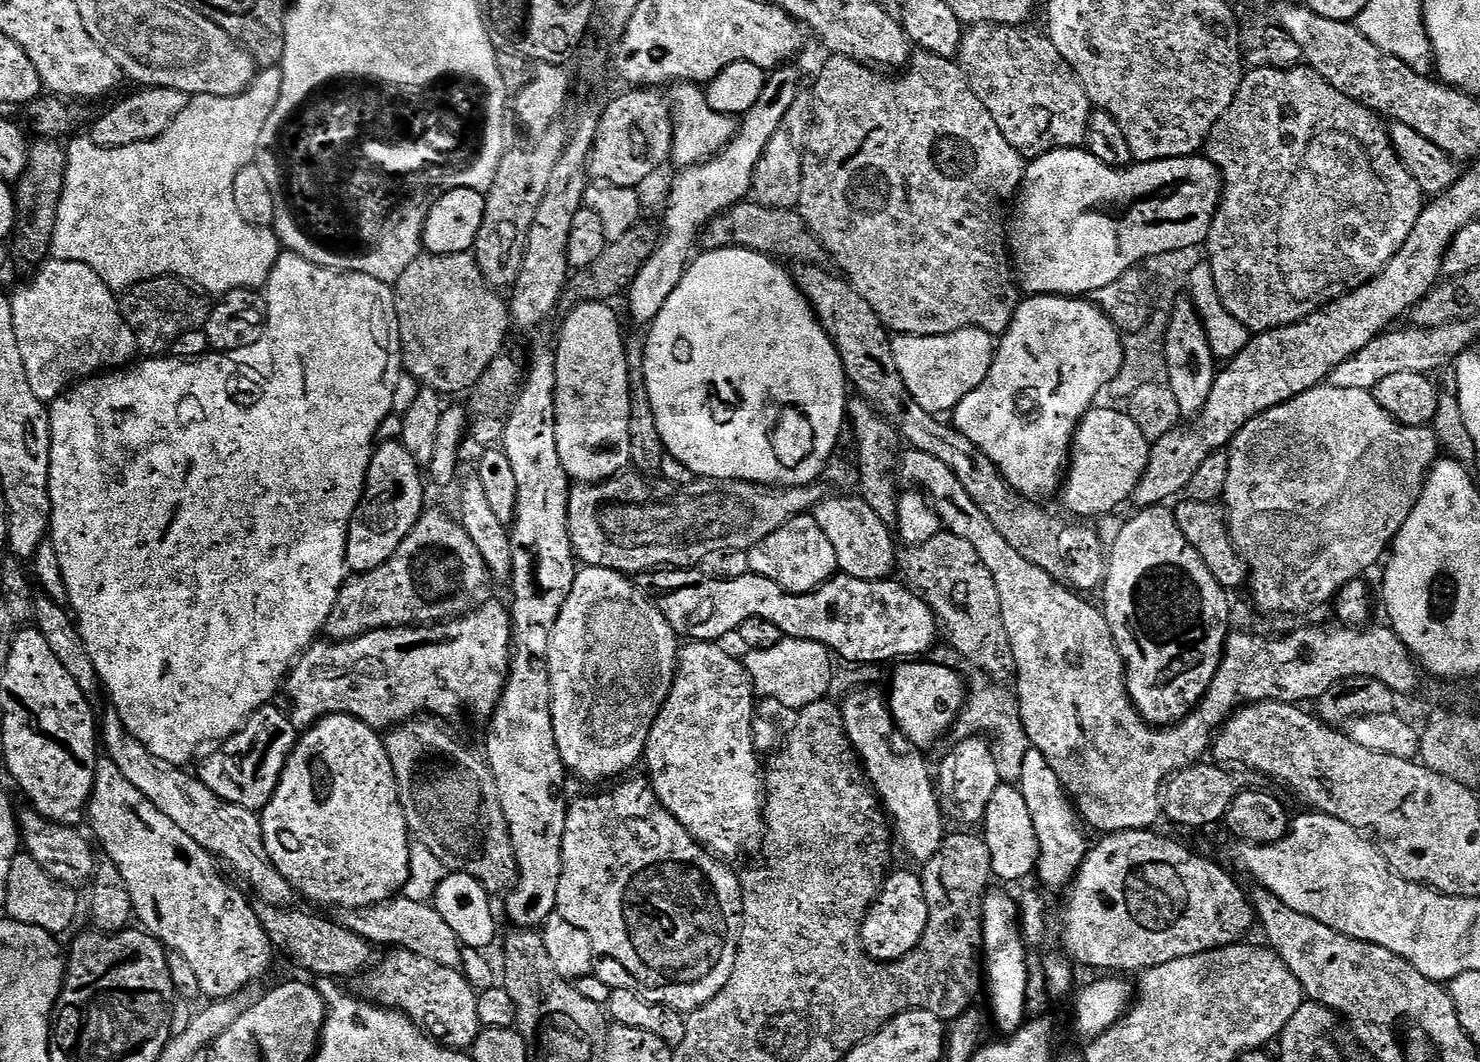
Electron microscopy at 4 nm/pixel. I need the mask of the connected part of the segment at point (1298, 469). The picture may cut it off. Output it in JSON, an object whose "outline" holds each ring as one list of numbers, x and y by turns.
{"outline":[[1331,386,1312,388,1306,394,1298,394,1290,402,1274,406,1262,415,1256,416,1233,438,1227,449,1230,458,1230,475,1226,478,1226,490,1222,507,1228,518,1228,532,1237,552,1244,557,1248,565,1250,588,1252,584,1251,603,1264,612,1304,612,1315,604,1324,604,1333,599,1337,592,1342,590,1352,580,1359,580,1376,563,1385,559,1390,545,1395,540,1398,530,1410,518,1414,506,1424,489,1424,482,1432,465,1441,455,1440,441,1436,439,1435,431,1427,428,1406,428,1393,420,1382,406,1366,390,1338,390]]}

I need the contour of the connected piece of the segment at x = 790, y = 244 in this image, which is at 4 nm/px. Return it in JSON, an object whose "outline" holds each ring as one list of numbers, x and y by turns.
{"outline":[[741,202,719,212,701,231,698,244,701,249,710,252,719,248,749,248,764,256,779,258,784,262,796,260,800,264,824,266,830,260,828,252,818,242,818,238,814,238,799,211,791,208,767,208,755,202]]}

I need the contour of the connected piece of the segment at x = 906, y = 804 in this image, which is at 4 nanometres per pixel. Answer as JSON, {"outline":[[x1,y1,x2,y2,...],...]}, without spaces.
{"outline":[[860,688,850,693,839,709,844,719,844,735,848,737,851,751,866,769,867,779,890,819,899,847,901,844,905,854,912,860,926,862,934,858,946,835,946,817,940,806,933,769,931,772,924,761,925,753,902,735,887,699,879,696,874,689]]}

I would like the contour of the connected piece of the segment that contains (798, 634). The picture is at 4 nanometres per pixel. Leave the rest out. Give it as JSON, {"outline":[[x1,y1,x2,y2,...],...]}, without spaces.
{"outline":[[674,568,639,573,634,583,658,606,677,637,687,638,692,642,720,642,723,641,723,636,728,636,731,632,733,635,742,626,742,622,746,622,746,618,766,618,766,622,774,622,774,626,778,626,778,630,782,630,789,640,813,640,826,646,839,659,841,656,852,664,884,664,887,660,900,662,905,658,927,657,938,644,937,616,932,612,932,607,911,588,897,580,863,580,837,574,815,592,801,594,787,592,782,586,778,586,778,582,770,582,770,578,761,576,749,574,733,580,718,580,703,570]]}

